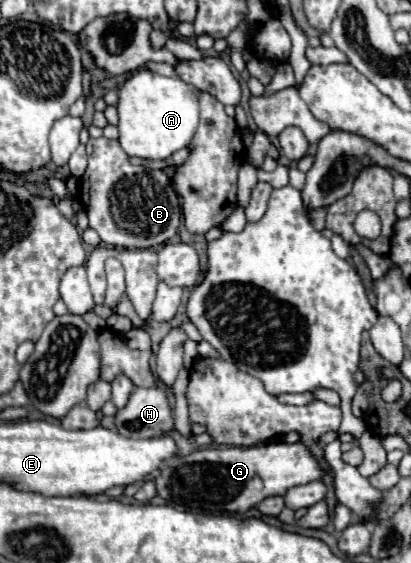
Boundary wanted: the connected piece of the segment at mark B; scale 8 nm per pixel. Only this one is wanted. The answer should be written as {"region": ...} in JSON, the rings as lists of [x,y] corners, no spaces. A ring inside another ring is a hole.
{"region":[[[104,136],[90,138],[90,142],[86,144],[86,152],[88,152],[88,168],[80,178],[78,198],[88,214],[90,228],[98,232],[104,244],[122,246],[122,248],[152,248],[168,242],[178,232],[180,216],[182,216],[180,200],[172,188],[170,176],[164,170],[150,170],[146,166],[130,164],[128,154],[120,148],[120,142],[108,140]]]}

